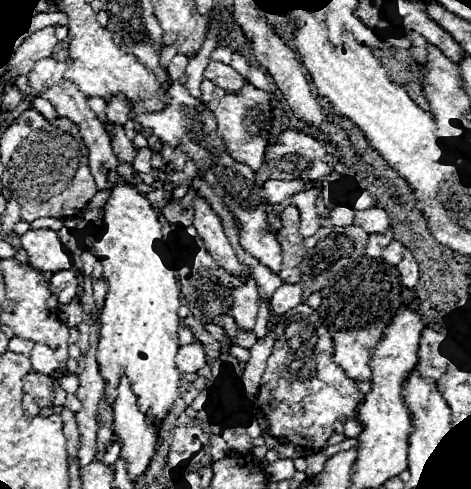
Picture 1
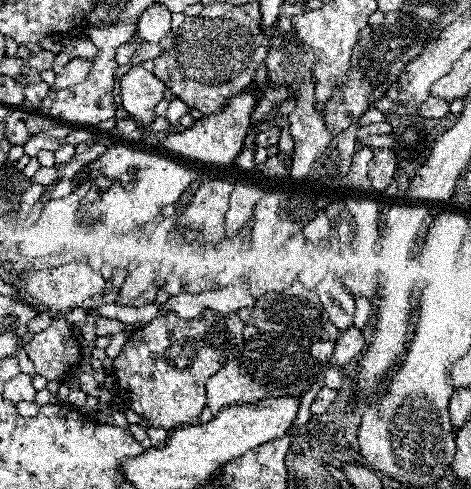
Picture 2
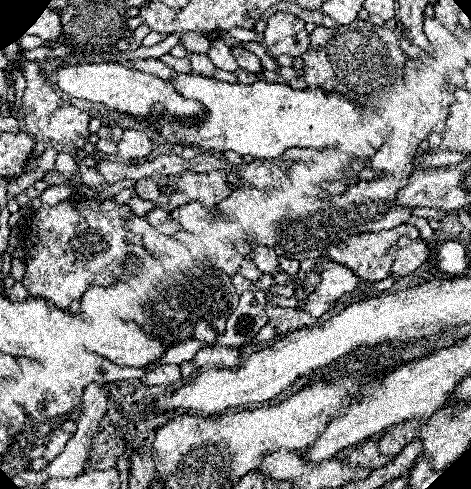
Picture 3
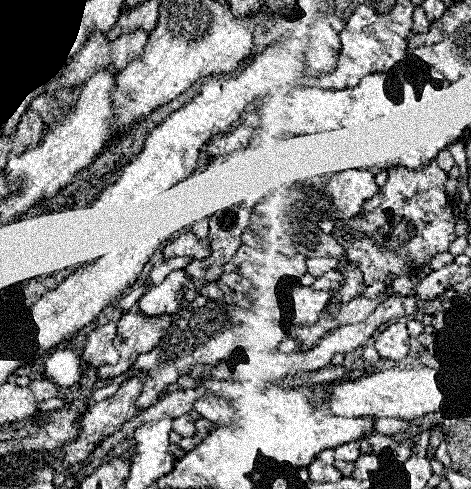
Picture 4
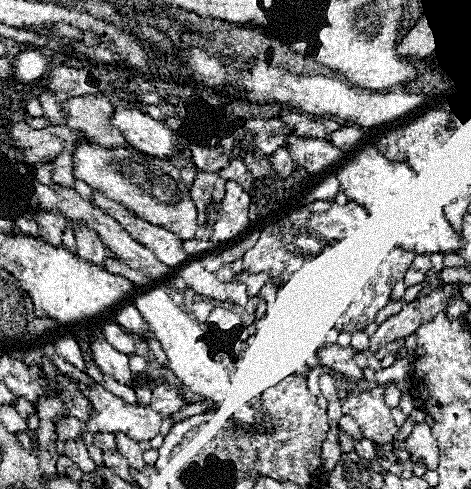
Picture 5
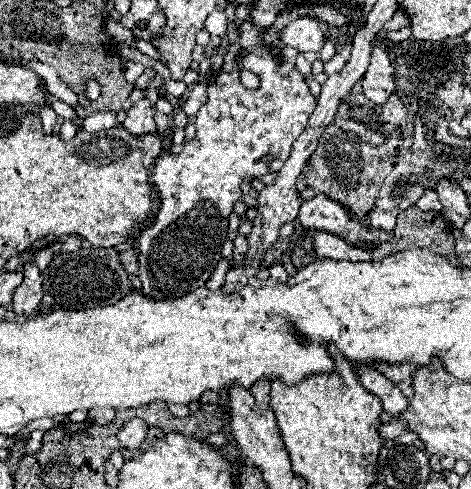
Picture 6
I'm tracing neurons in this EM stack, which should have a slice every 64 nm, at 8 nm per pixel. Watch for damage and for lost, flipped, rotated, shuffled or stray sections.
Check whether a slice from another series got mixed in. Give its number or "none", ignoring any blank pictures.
6

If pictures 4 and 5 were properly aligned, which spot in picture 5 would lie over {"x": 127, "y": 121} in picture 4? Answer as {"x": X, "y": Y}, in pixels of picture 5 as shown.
{"x": 243, "y": 24}

